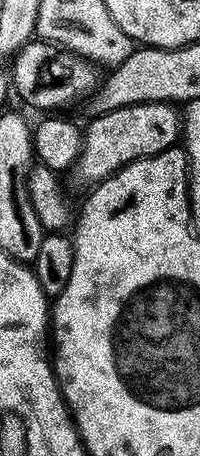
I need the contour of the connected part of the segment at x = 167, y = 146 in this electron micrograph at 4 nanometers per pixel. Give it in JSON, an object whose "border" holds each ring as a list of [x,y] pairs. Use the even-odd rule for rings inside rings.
{"border":[[[171,102],[130,104],[97,114],[91,120],[93,122],[88,127],[83,127],[82,152],[74,167],[74,174],[87,184],[108,178],[134,160],[173,149],[182,138],[182,114]]]}

